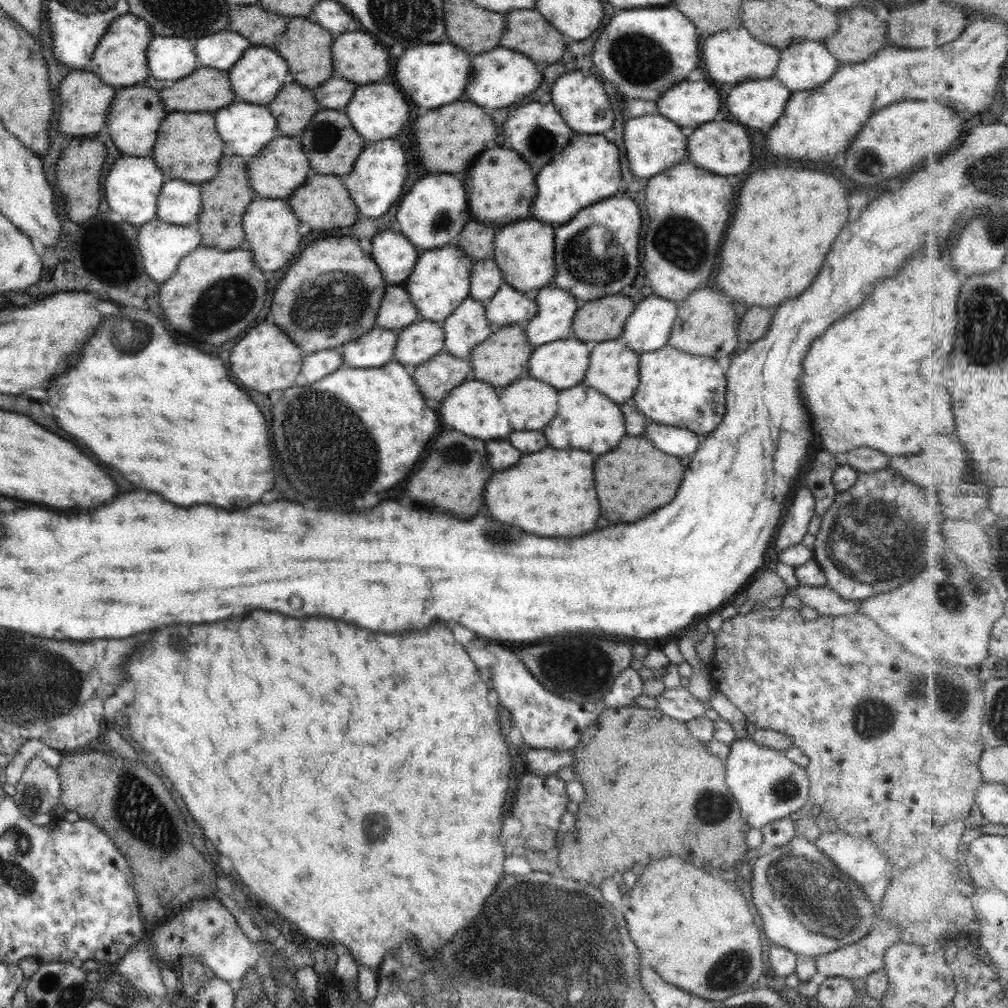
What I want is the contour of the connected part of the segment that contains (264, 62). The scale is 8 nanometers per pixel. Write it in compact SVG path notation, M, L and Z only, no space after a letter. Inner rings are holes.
M263 46L246 48L241 58L226 73L236 100L259 106L267 106L279 92L281 85L289 80L285 61L273 48Z

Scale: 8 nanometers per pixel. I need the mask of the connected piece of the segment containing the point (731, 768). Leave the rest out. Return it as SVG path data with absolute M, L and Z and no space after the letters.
M751 738L735 739L725 761L725 785L749 828L760 829L768 822L801 814L809 780L804 768L788 760L783 752L757 746Z

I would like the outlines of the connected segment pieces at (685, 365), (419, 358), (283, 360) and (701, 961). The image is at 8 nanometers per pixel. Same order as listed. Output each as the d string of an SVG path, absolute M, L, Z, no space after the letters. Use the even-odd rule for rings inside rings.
M667 344L653 352L642 352L638 356L638 385L629 399L648 421L662 426L676 426L690 430L693 434L705 435L713 432L725 414L726 378L715 359L693 356Z
M431 320L411 323L398 330L396 335L392 358L410 375L419 364L443 351L441 325Z
M265 320L253 328L231 348L229 354L229 372L245 388L251 388L259 394L271 390L289 388L301 370L301 353L296 344L273 322Z
M678 857L663 858L649 864L637 878L633 890L620 899L629 938L637 946L639 954L647 958L657 976L661 976L667 984L673 984L702 1000L725 1001L730 996L751 990L753 982L763 981L768 975L761 962L762 936L753 924L745 898L733 884L713 878Z

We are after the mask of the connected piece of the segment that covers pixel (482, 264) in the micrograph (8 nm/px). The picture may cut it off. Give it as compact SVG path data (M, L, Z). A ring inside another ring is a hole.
M492 258L475 261L470 270L468 297L484 305L493 298L501 281L501 271Z

